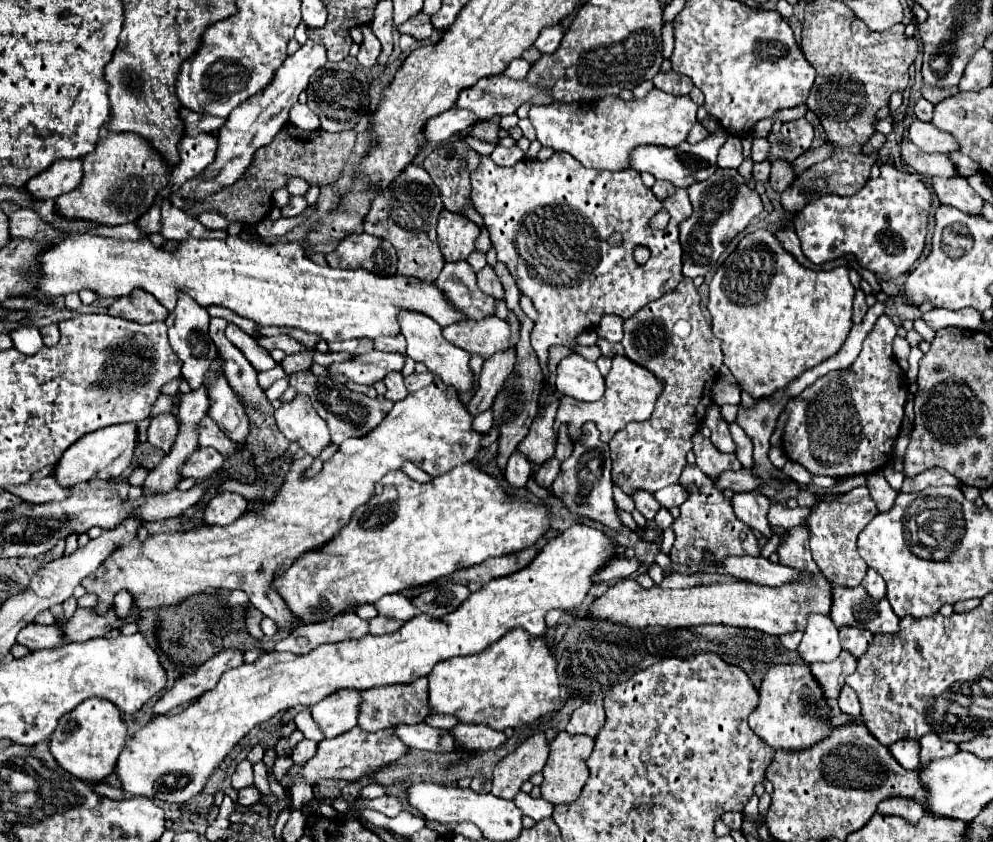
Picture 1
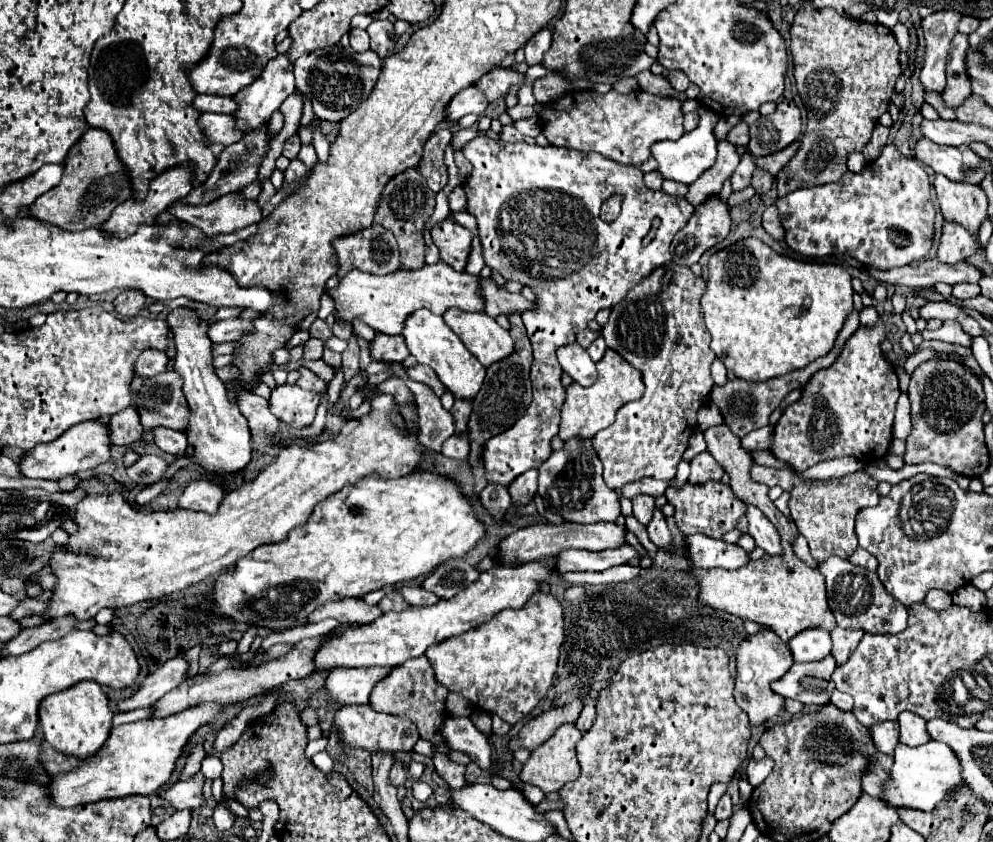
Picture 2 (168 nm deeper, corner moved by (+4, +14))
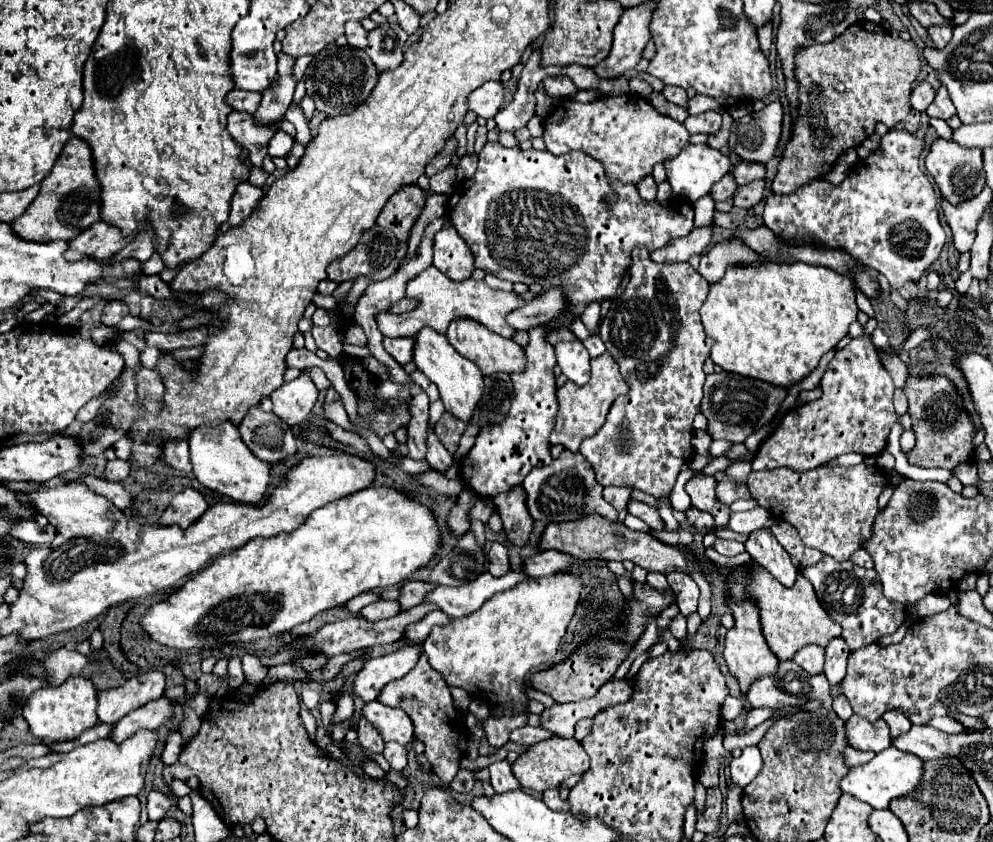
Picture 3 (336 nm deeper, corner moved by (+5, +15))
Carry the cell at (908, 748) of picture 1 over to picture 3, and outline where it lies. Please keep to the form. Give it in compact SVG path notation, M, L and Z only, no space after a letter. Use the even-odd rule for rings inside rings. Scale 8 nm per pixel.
M853 714L845 722L845 738L847 738L847 744L857 750L881 752L891 746L891 734L883 720L877 720L871 724L869 720L857 714Z

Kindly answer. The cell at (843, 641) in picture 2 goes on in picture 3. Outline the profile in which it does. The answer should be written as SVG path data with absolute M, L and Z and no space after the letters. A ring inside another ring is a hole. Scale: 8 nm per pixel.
M837 638L829 642L829 646L825 648L825 678L829 680L829 684L839 684L845 678L849 654L851 652L845 640Z

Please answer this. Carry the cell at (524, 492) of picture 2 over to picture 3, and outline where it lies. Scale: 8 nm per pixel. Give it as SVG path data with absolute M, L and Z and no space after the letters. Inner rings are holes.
M521 486L513 488L513 492L505 492L493 498L497 506L497 514L503 520L503 530L507 540L513 546L525 546L529 542L529 534L533 530L533 518L525 508L525 498Z

